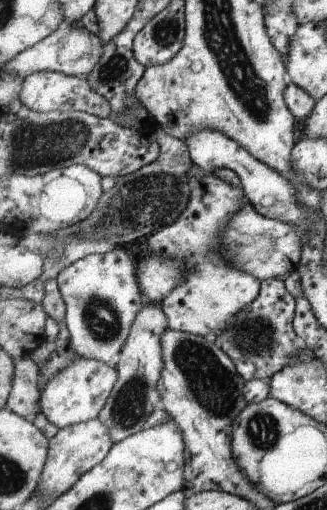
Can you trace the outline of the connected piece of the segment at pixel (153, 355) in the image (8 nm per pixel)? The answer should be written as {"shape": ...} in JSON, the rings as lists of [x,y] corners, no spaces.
{"shape":[[[151,302],[146,303],[133,323],[128,341],[121,350],[121,360],[115,366],[118,370],[117,384],[100,414],[100,419],[109,428],[113,442],[124,441],[145,430],[150,414],[162,405],[159,380],[165,368],[165,359],[161,340],[169,328],[169,319],[163,307]]]}

